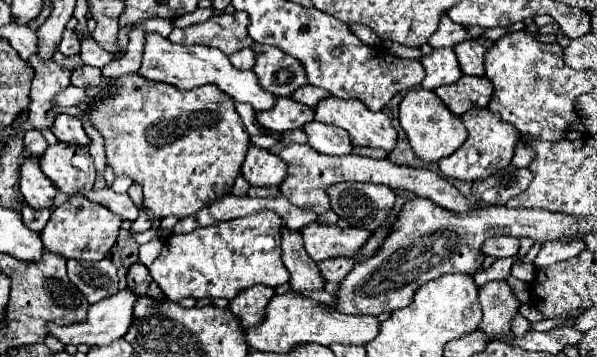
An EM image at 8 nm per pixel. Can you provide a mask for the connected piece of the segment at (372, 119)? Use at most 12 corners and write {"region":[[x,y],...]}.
{"region":[[325,99],[315,119],[341,127],[353,147],[391,151],[397,131],[385,113],[355,99]]}

